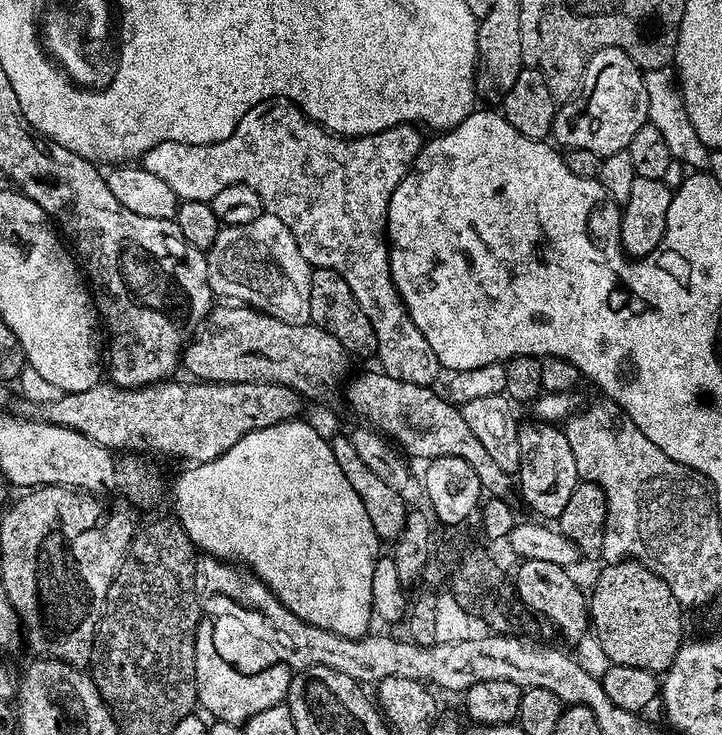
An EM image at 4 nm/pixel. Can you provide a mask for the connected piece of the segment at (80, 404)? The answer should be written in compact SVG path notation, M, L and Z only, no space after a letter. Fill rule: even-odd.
M169 378L160 380L157 384L147 384L144 388L119 388L114 383L101 382L90 390L66 392L54 402L39 405L38 416L49 424L78 430L78 434L86 434L86 438L98 442L104 448L127 450L132 454L161 452L164 456L177 456L180 460L188 460L184 462L198 465L226 454L226 450L230 450L234 442L246 438L246 434L254 430L266 430L266 426L278 426L301 415L302 397L290 386L266 382L188 383L192 384L179 384L176 378Z

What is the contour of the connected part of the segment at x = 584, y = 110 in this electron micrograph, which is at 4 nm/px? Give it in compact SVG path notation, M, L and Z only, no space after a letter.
M603 48L588 57L580 91L557 107L550 136L561 149L590 150L603 158L627 150L630 138L647 123L644 72L621 48Z

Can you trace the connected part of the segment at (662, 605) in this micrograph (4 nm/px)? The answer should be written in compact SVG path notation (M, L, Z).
M631 558L617 560L603 565L605 568L596 576L596 585L590 588L590 628L596 631L596 640L600 648L613 664L634 666L638 670L663 674L674 662L680 645L685 639L684 616L682 606L670 594L670 586L658 578L658 574L651 572L645 564Z

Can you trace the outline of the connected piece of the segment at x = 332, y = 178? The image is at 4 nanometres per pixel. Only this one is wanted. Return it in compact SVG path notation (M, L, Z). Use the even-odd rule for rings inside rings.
M273 98L264 100L261 104L256 104L250 110L246 110L246 114L242 114L242 122L238 122L238 126L234 130L234 134L230 134L230 138L213 144L158 142L158 146L154 146L142 158L142 167L150 170L150 174L155 174L158 178L162 178L162 182L166 182L166 186L170 186L170 190L174 190L174 194L180 200L206 200L211 202L214 194L218 194L218 190L222 190L226 186L231 184L250 186L250 190L256 191L258 198L262 198L265 213L269 216L282 218L282 222L286 222L286 226L294 234L294 238L298 242L298 250L302 250L302 258L306 258L313 268L333 268L335 272L342 274L342 278L346 278L346 286L350 286L350 290L354 290L354 298L358 298L358 306L362 306L362 310L366 310L366 318L370 318L370 326L374 326L374 334L378 338L375 359L380 360L379 367L382 371L390 378L402 378L402 382L414 382L415 384L432 386L437 383L435 380L442 375L442 369L434 350L430 350L430 342L426 342L426 338L422 338L422 330L418 330L418 326L414 326L414 322L394 286L392 271L388 265L388 246L386 243L388 203L398 186L398 182L402 182L405 174L412 169L412 163L416 161L416 155L421 150L422 139L420 140L420 132L419 127L410 124L399 124L390 130L382 130L373 136L334 136L321 124L312 123L297 104L283 98Z

